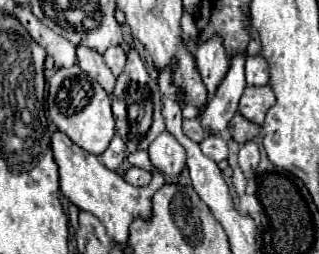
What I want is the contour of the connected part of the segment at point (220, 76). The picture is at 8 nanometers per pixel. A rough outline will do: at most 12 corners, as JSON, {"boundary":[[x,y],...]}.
{"boundary":[[211,37],[195,49],[197,71],[215,95],[229,71],[221,39]]}

